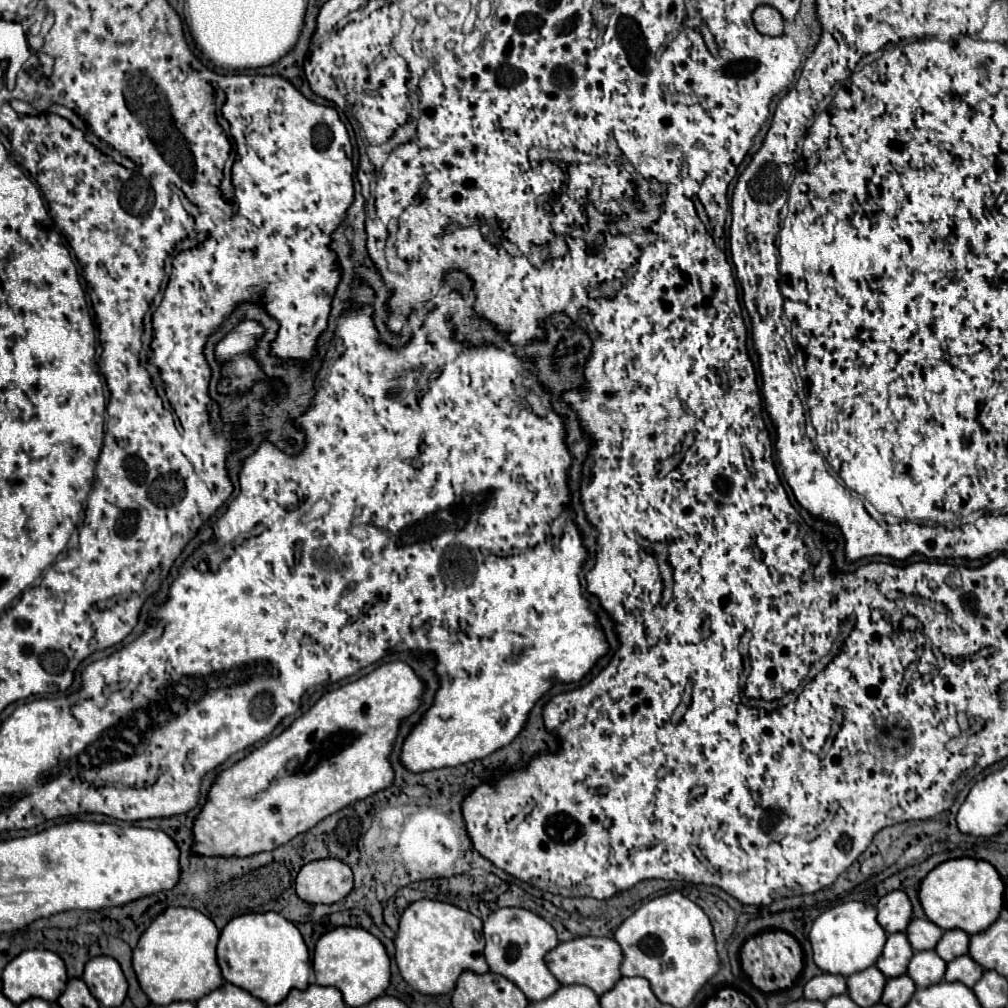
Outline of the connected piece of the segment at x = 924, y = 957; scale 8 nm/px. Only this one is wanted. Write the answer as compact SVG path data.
M935 951L913 953L907 975L915 981L917 987L927 987L927 985L935 985L935 983L943 981L945 967L947 967L947 963Z

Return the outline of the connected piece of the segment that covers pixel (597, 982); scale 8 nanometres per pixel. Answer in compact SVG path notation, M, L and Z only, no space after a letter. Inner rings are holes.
M587 935L559 943L553 951L545 955L545 965L561 985L579 983L591 987L597 995L603 995L621 979L621 971L619 971L621 959L623 959L623 951L615 939Z

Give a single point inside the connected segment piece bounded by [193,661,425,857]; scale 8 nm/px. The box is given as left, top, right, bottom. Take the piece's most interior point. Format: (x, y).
(339, 752)

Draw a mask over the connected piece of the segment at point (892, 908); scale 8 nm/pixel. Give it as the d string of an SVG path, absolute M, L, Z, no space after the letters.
M891 891L879 899L877 911L879 911L879 917L877 917L879 925L887 933L897 933L897 931L907 929L913 907L911 907L909 897L903 891Z

